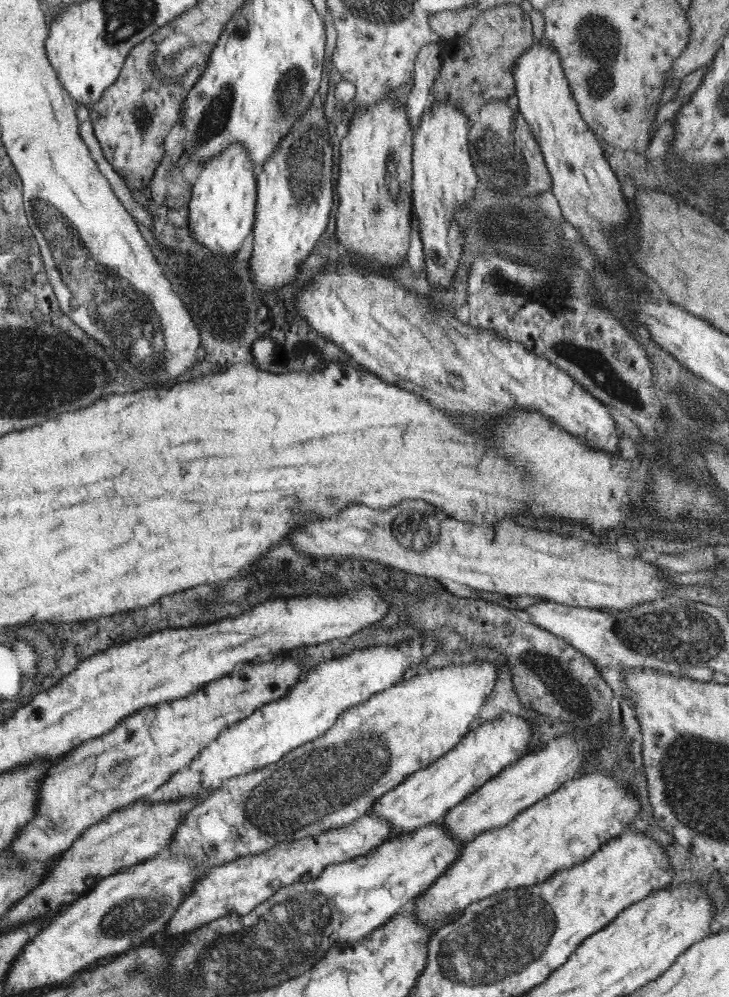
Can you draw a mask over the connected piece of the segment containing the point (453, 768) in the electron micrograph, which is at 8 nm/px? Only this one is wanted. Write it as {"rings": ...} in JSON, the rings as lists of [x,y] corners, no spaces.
{"rings":[[[502,712],[495,720],[479,723],[460,738],[459,744],[449,750],[444,757],[437,758],[432,765],[416,770],[395,788],[374,802],[370,814],[386,820],[392,826],[391,837],[415,832],[422,826],[440,821],[449,809],[467,800],[485,781],[495,777],[501,769],[518,761],[529,744],[530,726],[519,714]]]}

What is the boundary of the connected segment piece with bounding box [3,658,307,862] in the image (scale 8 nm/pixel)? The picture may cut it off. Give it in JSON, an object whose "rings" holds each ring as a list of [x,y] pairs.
{"rings":[[[275,658],[273,662],[255,660],[237,664],[229,675],[208,682],[196,693],[191,693],[185,698],[161,702],[159,705],[147,706],[123,718],[111,732],[103,733],[96,739],[84,741],[83,744],[70,749],[64,760],[57,761],[48,770],[49,776],[41,778],[41,786],[36,790],[40,797],[39,805],[36,806],[36,816],[16,834],[15,840],[12,840],[3,853],[11,853],[19,862],[44,862],[56,857],[67,850],[88,826],[105,820],[116,810],[123,809],[135,800],[141,800],[167,784],[173,773],[187,768],[193,758],[199,756],[225,728],[243,721],[261,705],[283,698],[297,682],[301,682],[299,676],[302,676],[303,680],[305,672],[307,671],[301,671],[301,666],[297,666],[295,662],[279,658]]]}

